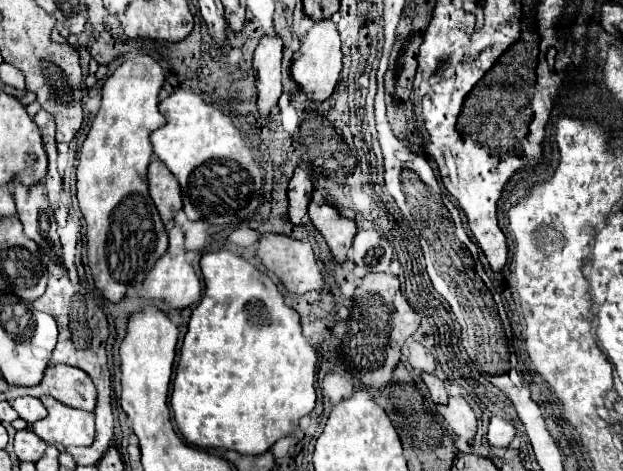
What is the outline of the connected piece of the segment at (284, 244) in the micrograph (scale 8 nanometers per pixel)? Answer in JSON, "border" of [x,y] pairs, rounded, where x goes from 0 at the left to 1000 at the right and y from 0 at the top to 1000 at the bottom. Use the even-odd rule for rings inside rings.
{"border":[[[429,497],[429,501],[419,501],[413,544],[435,577],[441,577],[451,590],[457,611],[470,624],[490,624],[490,620],[502,620],[502,616],[512,620],[512,616],[525,611],[525,599],[506,556],[502,527],[490,510],[474,510],[457,497]]]}

